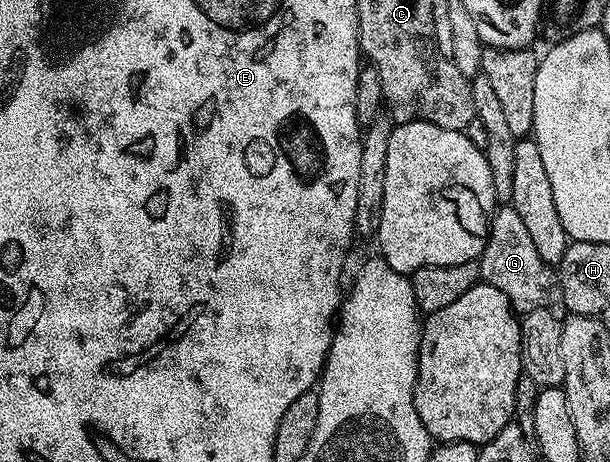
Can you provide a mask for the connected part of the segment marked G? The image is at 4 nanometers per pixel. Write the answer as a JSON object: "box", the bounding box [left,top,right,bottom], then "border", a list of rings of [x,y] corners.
{"box":[479,207,561,315],"border":[[[501,207],[494,212],[489,222],[489,240],[485,242],[479,264],[481,281],[499,287],[516,314],[524,315],[561,305],[561,281],[557,278],[557,269],[541,258],[527,226],[519,219],[519,211],[512,207]]]}

